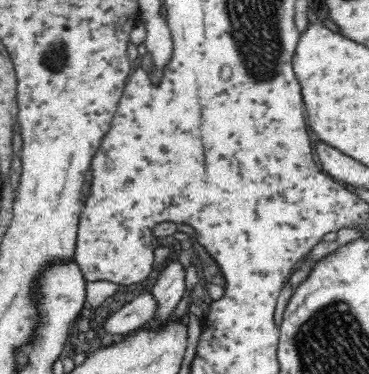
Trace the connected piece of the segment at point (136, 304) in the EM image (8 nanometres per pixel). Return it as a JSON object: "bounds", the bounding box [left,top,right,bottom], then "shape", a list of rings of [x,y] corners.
{"bounds":[103,294,156,335],"shape":[[[151,294],[136,297],[131,303],[126,303],[116,312],[104,319],[103,329],[111,335],[130,334],[142,329],[156,311],[156,301]]]}

